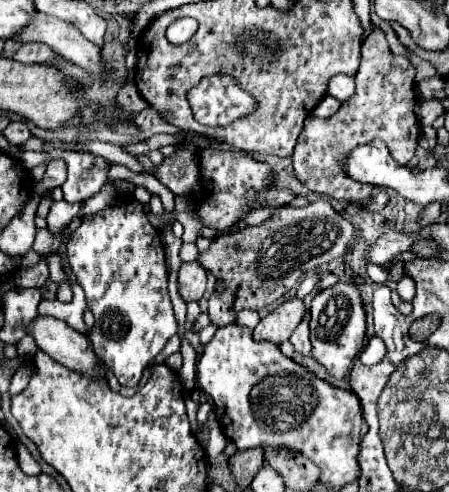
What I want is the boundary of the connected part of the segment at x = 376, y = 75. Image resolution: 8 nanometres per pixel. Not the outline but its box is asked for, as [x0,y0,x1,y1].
[292,26,420,202]

